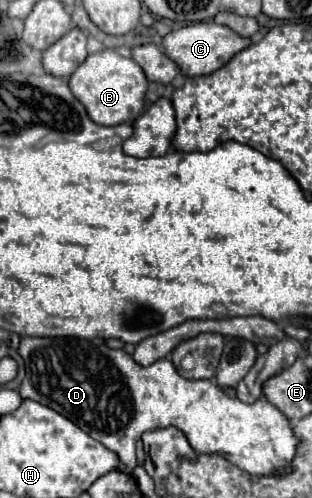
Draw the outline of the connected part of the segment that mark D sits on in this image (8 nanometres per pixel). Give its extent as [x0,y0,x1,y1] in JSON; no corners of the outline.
[18,337,296,475]

